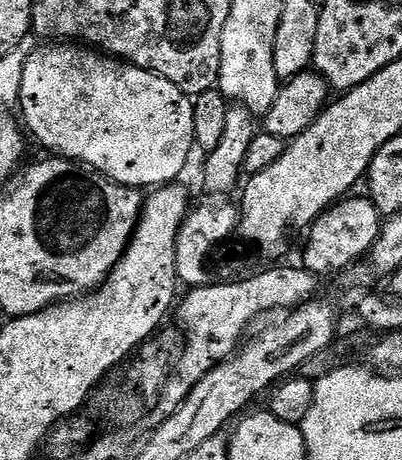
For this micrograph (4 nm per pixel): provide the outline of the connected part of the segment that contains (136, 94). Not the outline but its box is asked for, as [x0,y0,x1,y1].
[17,43,196,187]

